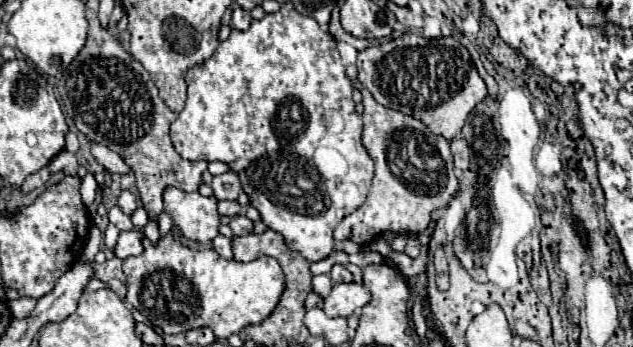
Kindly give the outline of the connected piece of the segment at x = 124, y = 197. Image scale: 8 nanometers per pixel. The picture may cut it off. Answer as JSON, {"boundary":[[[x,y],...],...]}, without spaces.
{"boundary":[[[121,191],[121,195],[119,195],[119,207],[121,207],[127,215],[131,215],[131,213],[137,209],[137,205],[135,205],[135,195],[133,195],[131,191]]]}

